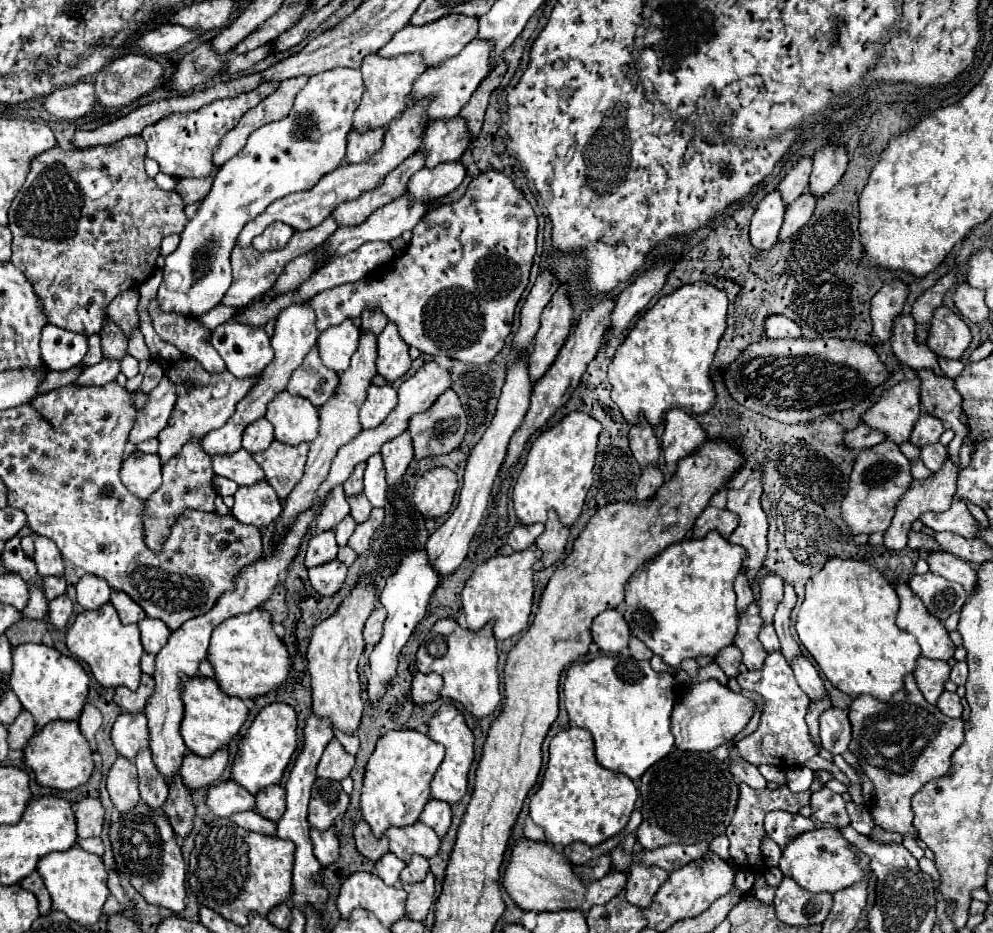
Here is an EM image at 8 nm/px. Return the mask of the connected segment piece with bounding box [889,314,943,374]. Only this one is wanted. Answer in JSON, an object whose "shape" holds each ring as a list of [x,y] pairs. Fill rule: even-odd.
{"shape":[[[899,314],[893,320],[893,330],[891,330],[889,344],[891,344],[893,354],[905,366],[909,366],[913,370],[933,368],[939,374],[943,374],[939,364],[937,364],[937,356],[925,344],[915,342],[915,320],[911,318],[911,314]]]}

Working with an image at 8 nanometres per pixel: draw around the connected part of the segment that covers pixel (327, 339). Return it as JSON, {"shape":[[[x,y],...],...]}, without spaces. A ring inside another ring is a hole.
{"shape":[[[345,320],[337,324],[337,328],[327,328],[325,332],[321,332],[317,346],[321,352],[323,364],[335,370],[337,374],[345,372],[345,368],[349,368],[351,356],[357,350],[359,332],[361,330],[351,320]]]}

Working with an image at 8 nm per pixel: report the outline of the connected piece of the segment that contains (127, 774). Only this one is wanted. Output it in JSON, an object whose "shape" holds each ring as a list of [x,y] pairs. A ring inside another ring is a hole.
{"shape":[[[119,756],[107,774],[107,790],[111,802],[119,812],[129,812],[133,804],[139,802],[139,788],[137,788],[137,770],[133,762]]]}

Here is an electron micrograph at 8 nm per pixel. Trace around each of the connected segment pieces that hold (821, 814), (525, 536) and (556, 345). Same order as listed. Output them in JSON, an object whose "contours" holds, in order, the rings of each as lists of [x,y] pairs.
{"contours":[[[[821,788],[811,794],[813,816],[825,826],[843,828],[845,824],[849,824],[849,814],[845,806],[847,802],[839,794],[829,792],[829,788]]],[[[517,524],[513,530],[511,530],[511,534],[509,534],[509,538],[507,538],[507,544],[513,548],[513,550],[525,550],[525,548],[529,548],[529,546],[533,546],[535,544],[535,538],[539,536],[543,532],[543,524],[529,524],[529,526],[525,526],[525,524]]],[[[563,284],[545,306],[541,314],[541,326],[537,336],[533,338],[533,352],[529,356],[529,374],[531,380],[537,382],[545,370],[557,358],[561,346],[565,344],[567,334],[571,332],[573,324],[573,304],[567,296],[567,284]]]]}

